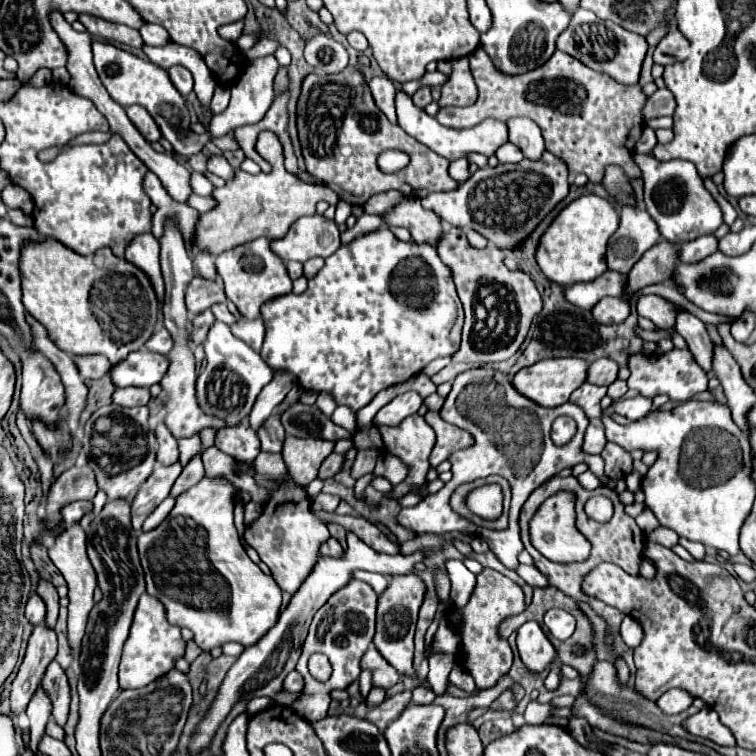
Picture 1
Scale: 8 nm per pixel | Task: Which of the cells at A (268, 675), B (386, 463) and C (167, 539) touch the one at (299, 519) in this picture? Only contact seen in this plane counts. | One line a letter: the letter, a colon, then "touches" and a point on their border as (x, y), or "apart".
A: touches (307, 577)
B: apart
C: touches (276, 583)

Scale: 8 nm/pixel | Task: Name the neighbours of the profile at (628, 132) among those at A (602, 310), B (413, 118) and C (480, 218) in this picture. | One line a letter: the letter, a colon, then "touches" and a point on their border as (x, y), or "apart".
A: apart
B: touches (469, 127)
C: touches (562, 159)

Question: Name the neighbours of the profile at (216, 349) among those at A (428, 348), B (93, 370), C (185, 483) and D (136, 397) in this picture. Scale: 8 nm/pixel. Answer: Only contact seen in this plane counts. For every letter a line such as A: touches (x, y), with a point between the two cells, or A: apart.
A: touches (266, 362)
B: apart
C: apart
D: apart

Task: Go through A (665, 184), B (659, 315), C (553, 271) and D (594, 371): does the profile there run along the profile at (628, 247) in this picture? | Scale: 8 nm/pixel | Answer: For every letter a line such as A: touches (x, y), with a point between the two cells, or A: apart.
A: touches (654, 223)
B: apart
C: touches (608, 239)
D: apart

